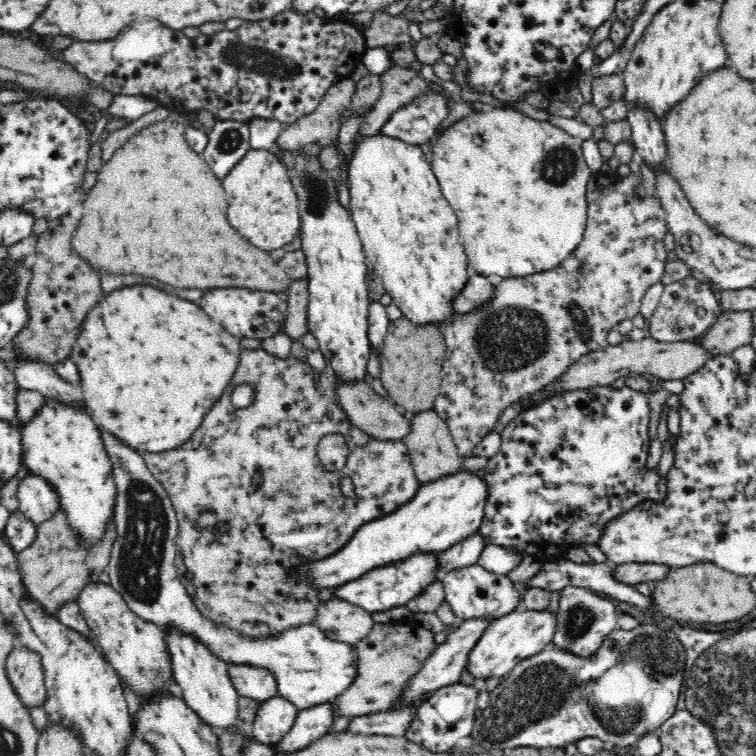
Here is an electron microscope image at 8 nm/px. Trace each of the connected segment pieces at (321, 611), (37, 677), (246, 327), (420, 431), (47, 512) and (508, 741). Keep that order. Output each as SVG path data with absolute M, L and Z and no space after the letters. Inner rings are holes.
M334 595L318 604L312 623L327 638L353 645L370 633L375 622L368 611Z
M16 646L5 662L7 675L20 700L30 709L42 706L47 697L40 655L28 647Z
M212 288L208 290L202 300L200 308L212 318L222 322L222 326L238 336L238 339L252 338L263 340L272 338L284 328L287 314L287 293L264 292L259 290L246 290L246 288Z
M433 408L413 413L410 422L410 433L403 441L407 446L415 475L421 483L458 472L463 467L464 458L458 453L458 447L456 447L448 425Z
M28 473L17 484L18 511L23 512L35 525L50 520L56 511L61 510L61 499L45 478Z
M640 623L632 630L617 627L601 647L590 656L578 656L550 644L542 652L521 660L489 693L489 705L479 711L471 738L482 751L507 750L516 747L566 748L583 738L597 738L604 744L620 748L635 745L643 735L659 729L670 719L680 696L680 685L686 666L685 650L674 632Z

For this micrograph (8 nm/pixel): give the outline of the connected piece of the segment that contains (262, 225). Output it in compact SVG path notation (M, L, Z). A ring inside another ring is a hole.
M250 149L222 180L228 196L228 220L240 236L248 238L260 250L282 248L300 233L296 193L288 179L286 167L279 162L275 151Z

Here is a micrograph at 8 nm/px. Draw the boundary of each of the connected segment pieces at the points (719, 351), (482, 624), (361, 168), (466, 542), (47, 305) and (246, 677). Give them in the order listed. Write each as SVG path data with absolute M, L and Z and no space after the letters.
M750 310L725 311L717 316L716 322L702 335L700 342L712 356L730 355L736 347L751 342L754 335Z
M489 616L464 619L462 624L456 626L454 630L450 630L452 632L447 633L446 641L436 647L436 650L423 662L422 670L408 681L407 687L403 690L401 702L398 705L412 702L420 694L426 694L428 690L429 692L434 692L438 688L442 688L442 686L459 682L460 672L467 667L470 651L474 648L476 642L480 640L482 634L484 634L484 630L490 626L492 621L494 621L494 618L489 618Z
M381 130L376 134L359 134L351 148L352 157L346 164L349 210L361 238L369 269L382 279L392 302L412 323L440 324L452 318L452 300L468 280L468 258L458 242L458 218L440 192L438 180L430 170L428 153L420 145L386 136Z
M479 530L476 534L453 544L450 548L439 553L440 574L450 572L454 568L476 564L485 546L484 537L479 533Z
M64 214L49 220L47 230L38 236L35 248L37 258L31 268L33 273L27 296L29 323L12 342L17 356L50 365L68 359L84 316L104 297L98 271L87 260L80 258L71 245L72 234L78 224L76 218Z
M229 664L229 675L239 695L265 701L278 695L275 674L253 664Z

